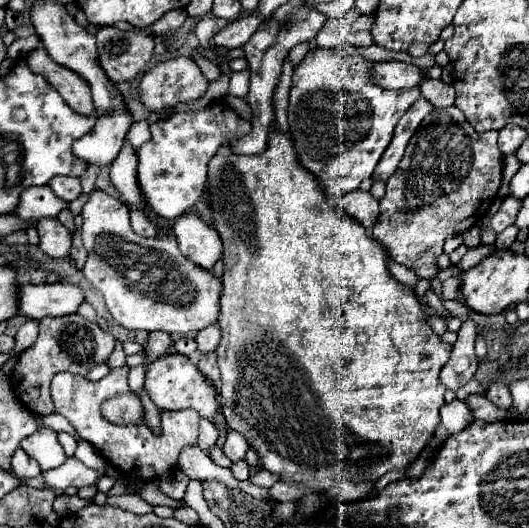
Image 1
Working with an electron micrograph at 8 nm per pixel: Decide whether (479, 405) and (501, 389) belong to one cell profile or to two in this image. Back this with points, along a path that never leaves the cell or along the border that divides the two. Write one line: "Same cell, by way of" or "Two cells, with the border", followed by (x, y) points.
Two cells, with the border (484, 393), (486, 397), (495, 406), (498, 406), (499, 408), (508, 411)

